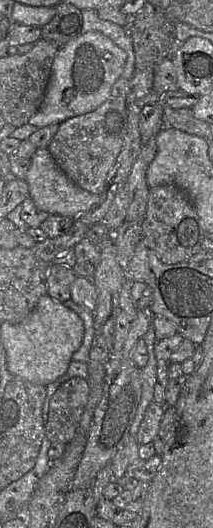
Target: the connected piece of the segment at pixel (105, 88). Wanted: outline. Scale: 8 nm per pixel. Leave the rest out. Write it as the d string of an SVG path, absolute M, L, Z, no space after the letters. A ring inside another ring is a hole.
M90 31L72 39L56 53L42 104L28 123L42 128L94 111L110 96L126 59L126 52L100 32Z

